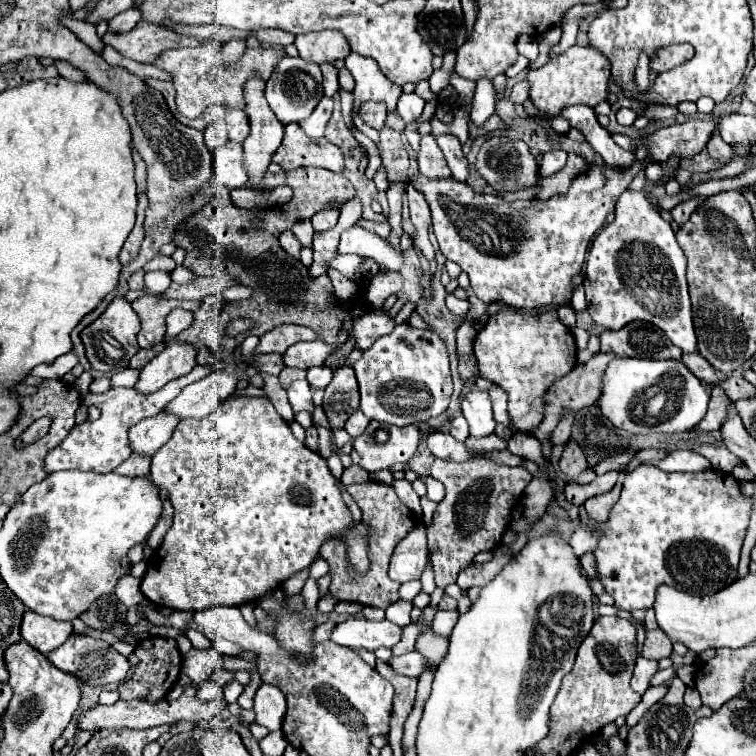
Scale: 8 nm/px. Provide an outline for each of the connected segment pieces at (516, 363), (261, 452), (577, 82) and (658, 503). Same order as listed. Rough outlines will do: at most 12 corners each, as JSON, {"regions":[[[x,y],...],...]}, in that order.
{"regions":[[[499,310],[475,336],[511,426],[543,420],[543,394],[577,364],[555,310]],[[267,398],[181,420],[155,606],[241,606],[353,524]],[[571,46],[531,70],[529,98],[543,118],[607,100],[609,60]],[[719,472],[625,476],[595,548],[619,610],[737,578],[751,498]]]}

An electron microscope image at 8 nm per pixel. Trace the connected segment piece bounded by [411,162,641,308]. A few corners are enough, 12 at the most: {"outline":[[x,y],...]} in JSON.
{"outline":[[641,164],[505,202],[411,182],[483,302],[565,304]]}

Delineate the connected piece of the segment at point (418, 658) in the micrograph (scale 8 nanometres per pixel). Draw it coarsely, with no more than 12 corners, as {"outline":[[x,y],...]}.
{"outline":[[419,652],[391,656],[389,666],[403,676],[421,676]]}

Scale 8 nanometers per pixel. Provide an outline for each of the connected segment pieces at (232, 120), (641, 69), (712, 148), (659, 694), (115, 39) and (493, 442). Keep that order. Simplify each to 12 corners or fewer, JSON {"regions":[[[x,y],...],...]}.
{"regions":[[[231,108],[225,116],[231,142],[243,142],[249,120],[243,110]],[[639,56],[635,74],[639,91],[649,87],[649,58]],[[717,130],[707,142],[707,150],[713,158],[715,152],[729,156],[731,146],[721,140]],[[667,686],[647,688],[641,702],[627,716],[627,728],[639,718],[663,696]],[[143,20],[129,34],[105,34],[125,58],[153,64],[161,52],[203,44]],[[495,434],[467,438],[465,444],[473,452],[505,450],[507,442]]]}

